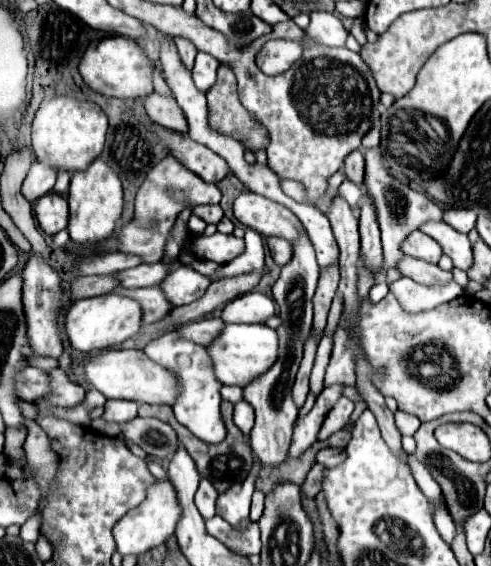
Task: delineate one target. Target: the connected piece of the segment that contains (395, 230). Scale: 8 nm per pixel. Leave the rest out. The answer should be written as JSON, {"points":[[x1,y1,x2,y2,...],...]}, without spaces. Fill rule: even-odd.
{"points":[[361,148,365,154,365,182,363,192,365,196,375,204,375,214,381,228,381,240,383,240,383,252,385,252,385,264,393,268,399,258,403,258,403,252,399,250,401,242,417,230,427,220,441,220,443,210,431,202,423,192,413,190,411,186,399,182,389,174,389,168,383,164,383,158,377,154,375,148]]}

